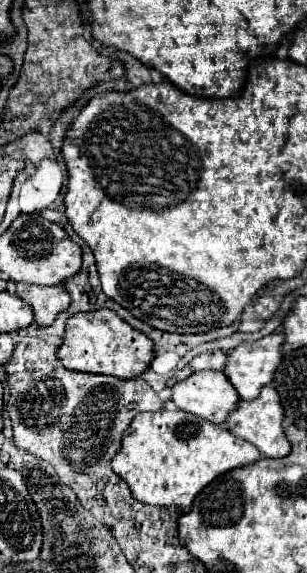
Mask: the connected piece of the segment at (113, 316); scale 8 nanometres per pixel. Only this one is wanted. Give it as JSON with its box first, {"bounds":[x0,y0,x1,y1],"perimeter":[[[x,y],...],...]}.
{"bounds":[56,308,154,380],"perimeter":[[[102,308],[96,312],[80,312],[80,316],[72,316],[72,320],[68,320],[64,344],[56,356],[68,370],[130,380],[140,376],[154,360],[154,342],[142,332],[134,330],[116,312]]]}

